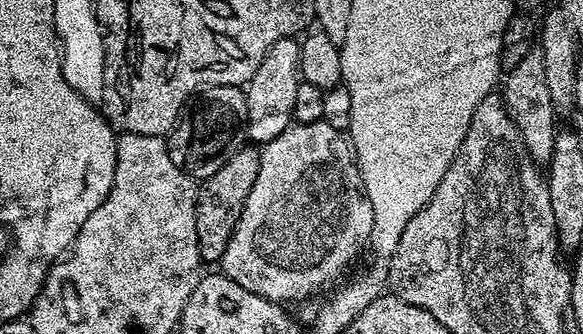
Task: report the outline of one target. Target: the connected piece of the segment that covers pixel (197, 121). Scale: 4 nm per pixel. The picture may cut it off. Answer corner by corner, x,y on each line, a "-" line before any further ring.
208,85
198,90
183,106
183,112
169,134
167,150
190,177
202,179
213,175
238,149
244,148
247,136
247,94
238,85

